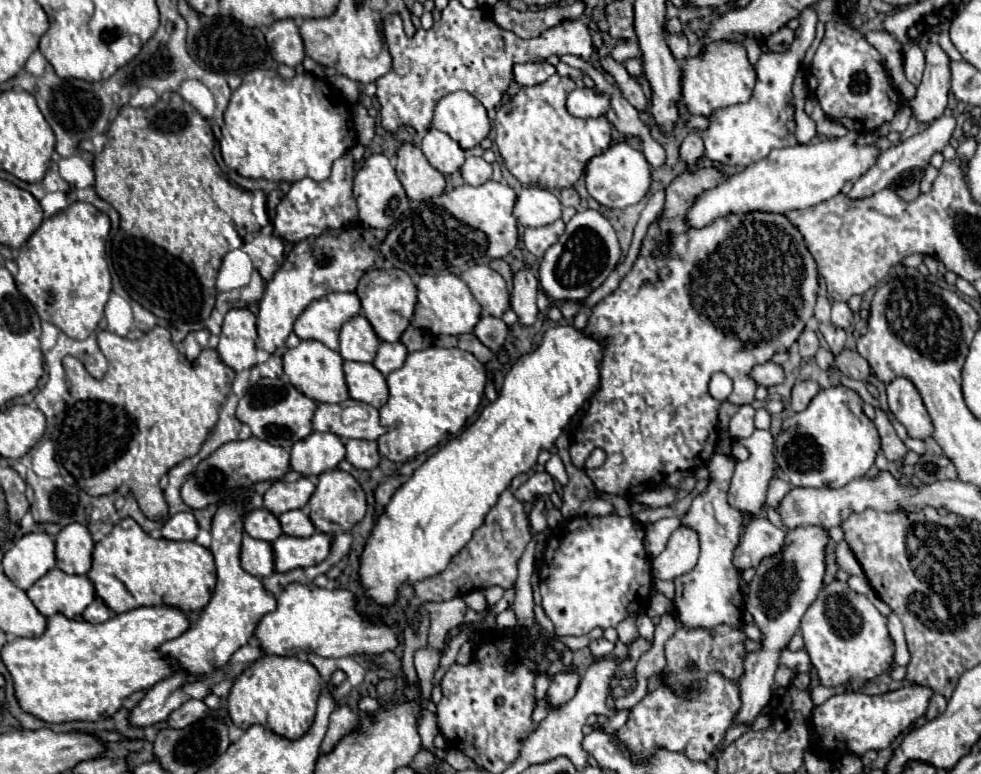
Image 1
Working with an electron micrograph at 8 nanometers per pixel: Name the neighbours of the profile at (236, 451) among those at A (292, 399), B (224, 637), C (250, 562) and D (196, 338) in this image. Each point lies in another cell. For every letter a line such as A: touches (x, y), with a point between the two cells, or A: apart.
A: touches (270, 443)
B: touches (226, 500)
C: apart
D: apart

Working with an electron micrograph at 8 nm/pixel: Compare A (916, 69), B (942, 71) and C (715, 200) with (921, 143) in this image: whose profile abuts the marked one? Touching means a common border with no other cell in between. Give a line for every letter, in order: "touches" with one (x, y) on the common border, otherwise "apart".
A: apart
B: touches (934, 119)
C: touches (868, 169)

